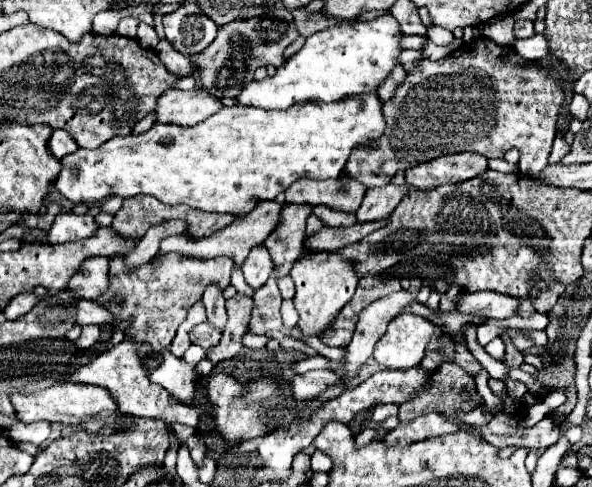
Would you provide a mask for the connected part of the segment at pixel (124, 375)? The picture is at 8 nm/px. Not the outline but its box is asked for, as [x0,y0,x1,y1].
[23,336,199,430]

